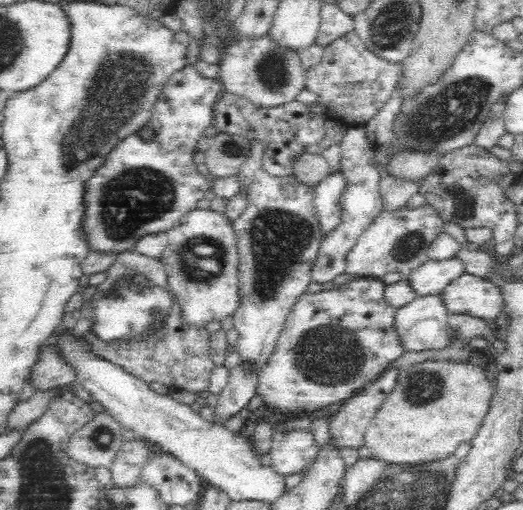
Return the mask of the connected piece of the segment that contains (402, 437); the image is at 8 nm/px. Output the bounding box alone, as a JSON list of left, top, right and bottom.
[364,361,492,466]

